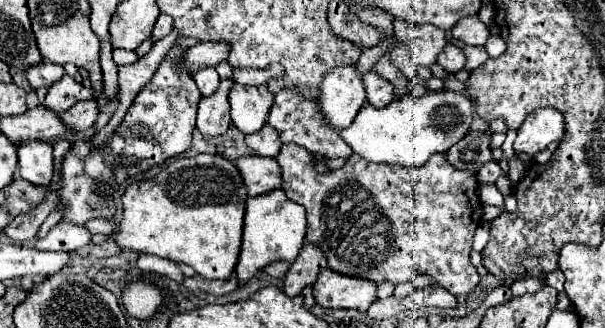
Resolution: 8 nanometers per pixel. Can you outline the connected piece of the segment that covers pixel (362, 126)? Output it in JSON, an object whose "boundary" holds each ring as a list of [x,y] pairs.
{"boundary":[[[439,91],[425,93],[423,97],[405,95],[383,109],[363,105],[353,123],[341,131],[341,137],[357,155],[373,163],[421,167],[431,155],[445,153],[461,141],[469,133],[471,121],[473,105],[463,93]]]}

